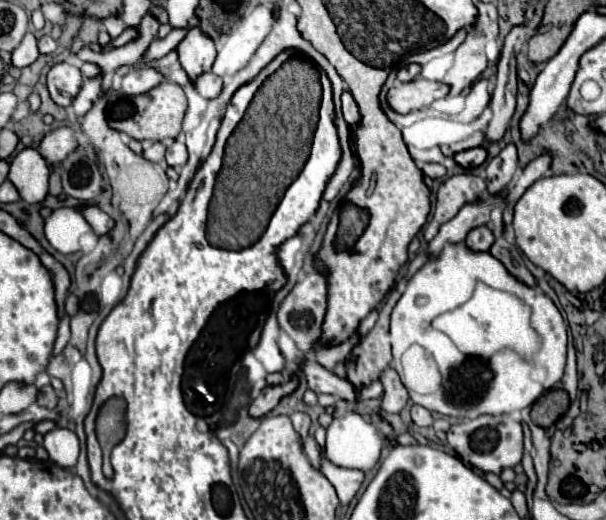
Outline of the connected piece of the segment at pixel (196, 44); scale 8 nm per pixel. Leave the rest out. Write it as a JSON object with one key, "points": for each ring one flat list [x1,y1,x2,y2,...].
{"points":[[198,26,188,30,188,34,178,44,176,50,178,50,178,60,190,80,196,80,200,74,212,70,216,48,214,42,204,32,200,32]]}

